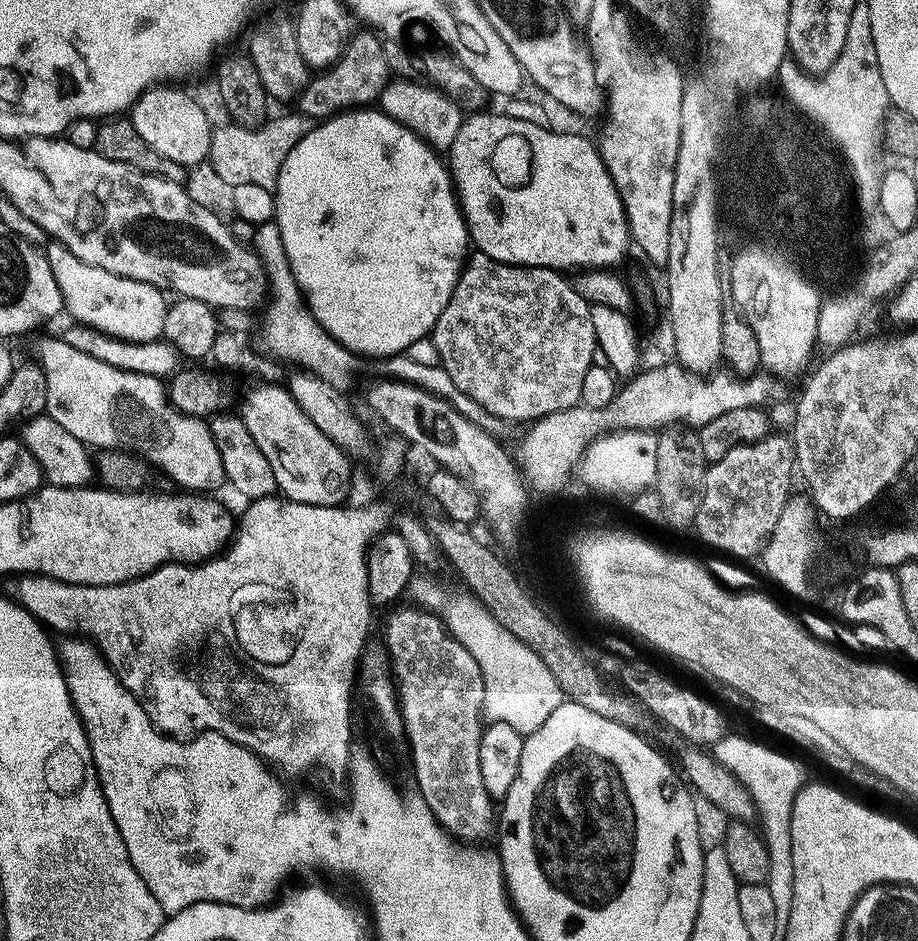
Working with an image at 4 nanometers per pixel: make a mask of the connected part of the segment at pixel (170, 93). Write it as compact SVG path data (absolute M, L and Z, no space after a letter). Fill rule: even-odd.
M157 86L144 92L140 96L130 113L130 119L134 130L138 130L138 138L154 150L154 154L162 154L170 162L178 162L185 170L196 168L200 163L206 163L212 155L212 138L214 135L214 123L208 117L208 112L188 92L183 92L180 86Z

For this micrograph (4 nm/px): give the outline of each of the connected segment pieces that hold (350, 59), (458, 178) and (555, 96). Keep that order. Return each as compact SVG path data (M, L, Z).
M357 31L353 35L346 54L342 54L342 58L333 68L325 68L311 77L308 88L298 99L299 115L308 116L314 122L323 122L346 112L367 109L379 101L393 75L386 62L384 40L376 37L379 35L375 31L364 31L368 32Z
M472 114L467 117L462 126L462 130L458 130L458 139L454 141L454 146L450 153L450 171L452 173L452 182L456 186L456 196L460 199L460 208L464 211L464 220L468 224L468 235L470 237L471 243L474 245L475 251L481 256L489 256L494 258L494 262L502 262L503 264L509 264L515 268L545 268L551 272L559 272L561 274L569 274L575 268L577 270L616 270L620 263L628 256L628 251L633 251L634 241L632 238L632 231L628 225L628 215L624 209L624 203L620 197L620 191L618 186L613 182L612 175L610 174L606 162L600 157L599 147L595 143L592 144L584 136L567 136L564 132L551 132L548 126L544 124L531 124L529 120L515 120L509 116L503 114L497 114L497 116L488 116L489 114Z
M520 28L520 32L512 32L512 46L509 50L520 63L525 77L532 80L553 100L580 116L596 116L606 104L606 96L602 91L602 81L596 74L596 65L592 59L591 51L583 43L576 41L576 32L569 28Z

